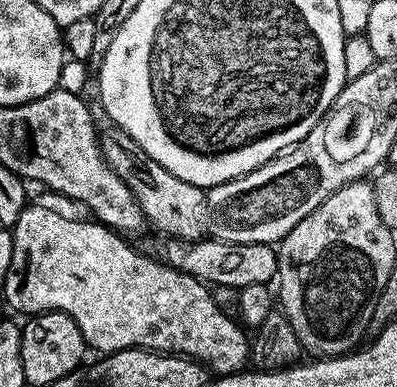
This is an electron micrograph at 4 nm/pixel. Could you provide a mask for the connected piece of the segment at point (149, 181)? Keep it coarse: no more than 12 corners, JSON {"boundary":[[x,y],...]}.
{"boundary":[[123,130],[100,138],[147,223],[172,240],[208,228],[205,189],[172,176]]}

